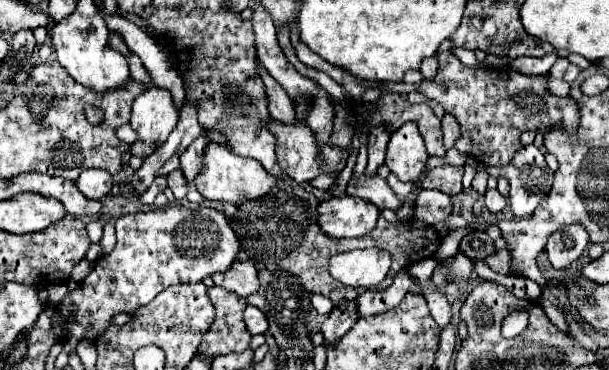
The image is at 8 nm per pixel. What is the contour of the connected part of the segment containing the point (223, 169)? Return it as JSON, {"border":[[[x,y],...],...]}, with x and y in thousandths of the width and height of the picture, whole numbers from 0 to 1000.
{"border":[[[340,386],[333,414],[330,468],[320,484],[320,505],[337,538],[373,543],[379,554],[392,554],[409,538],[425,538],[442,516],[448,516],[455,500],[458,500],[458,484],[445,478],[429,451],[429,441],[415,430],[396,430],[392,419],[383,419],[383,408],[376,408],[369,392],[360,392],[360,386]]]}

